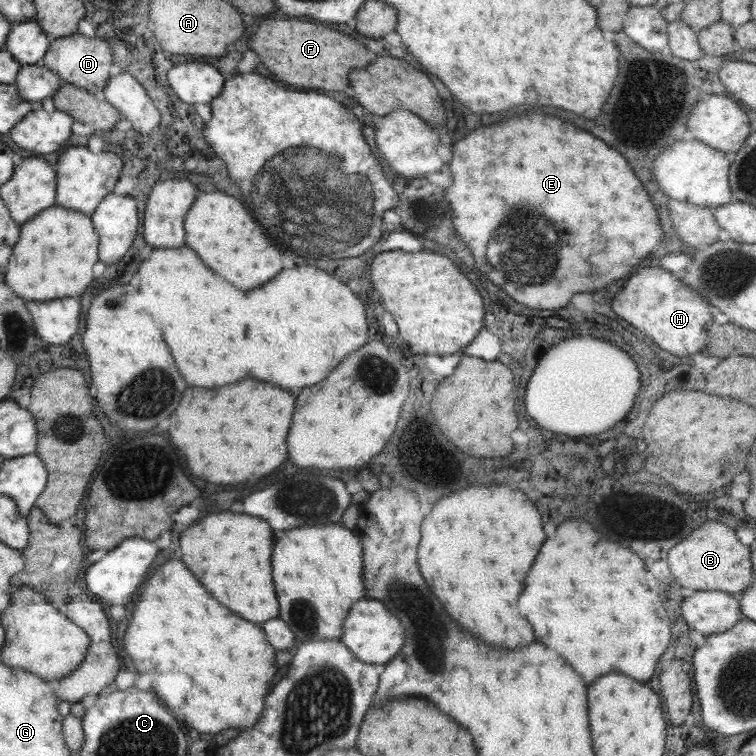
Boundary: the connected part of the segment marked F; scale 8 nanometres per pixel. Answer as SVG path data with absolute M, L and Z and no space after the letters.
M265 20L257 26L247 44L259 56L259 62L265 64L265 68L279 80L293 86L319 88L319 90L341 92L347 86L347 72L351 68L367 67L376 57L365 46L359 48L357 41L351 40L349 36L343 36L325 26L297 20Z

